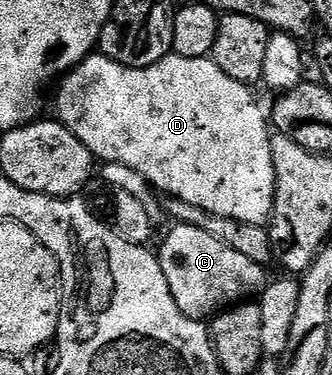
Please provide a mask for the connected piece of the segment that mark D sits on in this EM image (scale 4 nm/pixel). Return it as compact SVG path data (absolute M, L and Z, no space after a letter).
M93 52L84 61L80 62L72 71L59 79L56 90L56 114L55 117L64 125L67 130L72 130L86 144L93 159L101 163L114 162L126 164L126 168L134 168L142 177L152 185L153 190L163 192L165 195L178 200L186 200L186 204L194 204L194 208L202 208L211 214L226 216L230 220L242 220L246 224L265 225L272 216L272 205L276 195L276 173L274 172L274 156L272 155L273 135L270 131L270 122L260 111L256 103L253 91L243 86L238 80L226 76L222 68L212 61L211 57L206 58L183 58L177 54L169 54L167 58L158 60L158 64L150 64L146 68L130 68L110 60L105 54Z

